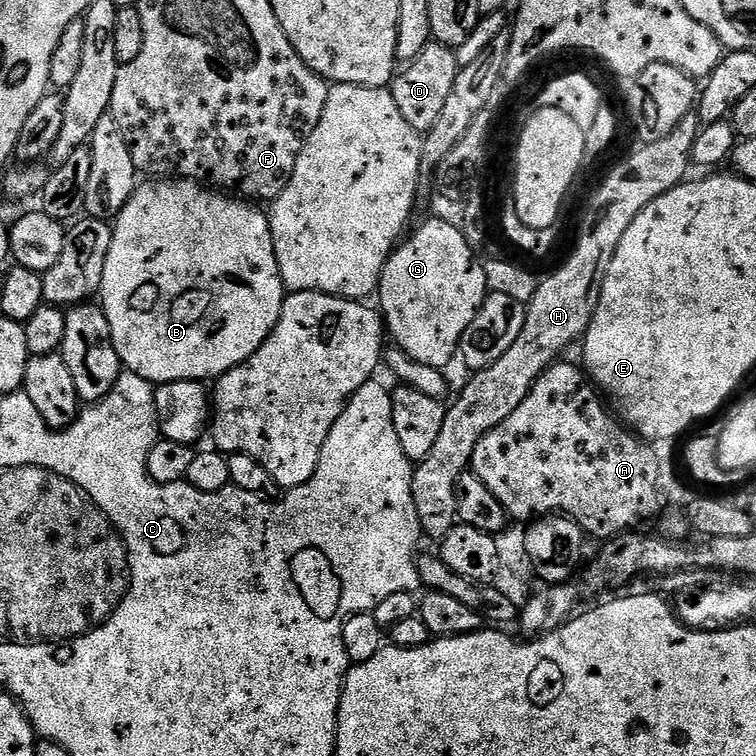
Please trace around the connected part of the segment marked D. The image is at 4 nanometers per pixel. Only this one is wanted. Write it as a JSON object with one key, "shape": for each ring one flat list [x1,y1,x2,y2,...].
{"shape":[[430,43,418,54,418,58,407,61,392,78,390,91,394,98,394,106,406,118,409,126,414,126,418,133,425,133,434,126,449,95,454,91,454,78,458,78,461,66,456,60,455,51,445,44]]}

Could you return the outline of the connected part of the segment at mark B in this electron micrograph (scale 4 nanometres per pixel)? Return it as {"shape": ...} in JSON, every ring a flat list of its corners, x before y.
{"shape":[[152,178,144,183,137,187,126,202,126,206,120,211,120,215,115,217,110,250,106,254,106,266,102,270,98,300,105,318,109,320,114,350,117,351,120,363,127,371,138,374,153,386,179,380,208,382,208,379,211,381,213,378,219,378,231,368,237,368,242,362,249,360,260,349,262,342,266,342,282,314,286,289,282,282,282,274,278,270,278,258,274,254,274,238,268,225,268,212,259,212,256,209,259,207,255,203,213,190,194,180]]}

